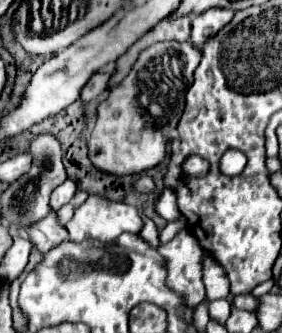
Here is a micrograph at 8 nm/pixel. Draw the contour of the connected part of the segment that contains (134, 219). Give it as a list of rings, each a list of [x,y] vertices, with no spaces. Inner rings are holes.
[[[90,195],[76,211],[72,221],[66,225],[72,241],[100,239],[116,241],[120,233],[140,233],[142,219],[136,207],[110,201],[100,195]]]

